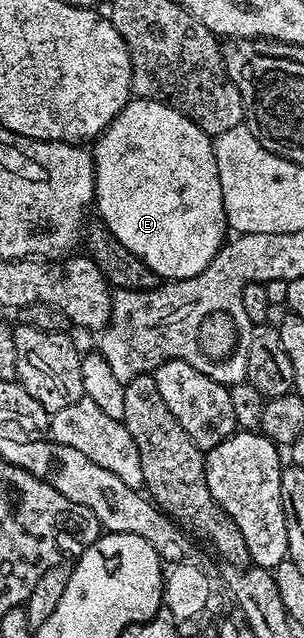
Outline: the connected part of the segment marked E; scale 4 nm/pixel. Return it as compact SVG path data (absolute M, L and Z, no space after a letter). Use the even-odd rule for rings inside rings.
M132 99L129 100L127 107L104 128L103 133L95 138L95 145L96 149L91 150L92 161L96 165L94 209L100 212L97 213L99 220L103 221L104 226L115 235L118 243L122 243L122 247L126 247L126 251L134 251L134 255L138 255L138 259L142 259L142 263L146 263L146 267L150 267L150 271L157 273L161 279L181 281L206 271L206 267L216 258L220 248L226 244L224 233L229 232L224 200L222 199L222 183L218 179L218 163L214 155L213 138L209 134L202 132L193 121L186 119L186 115L182 115L174 107L170 107L168 103Z

